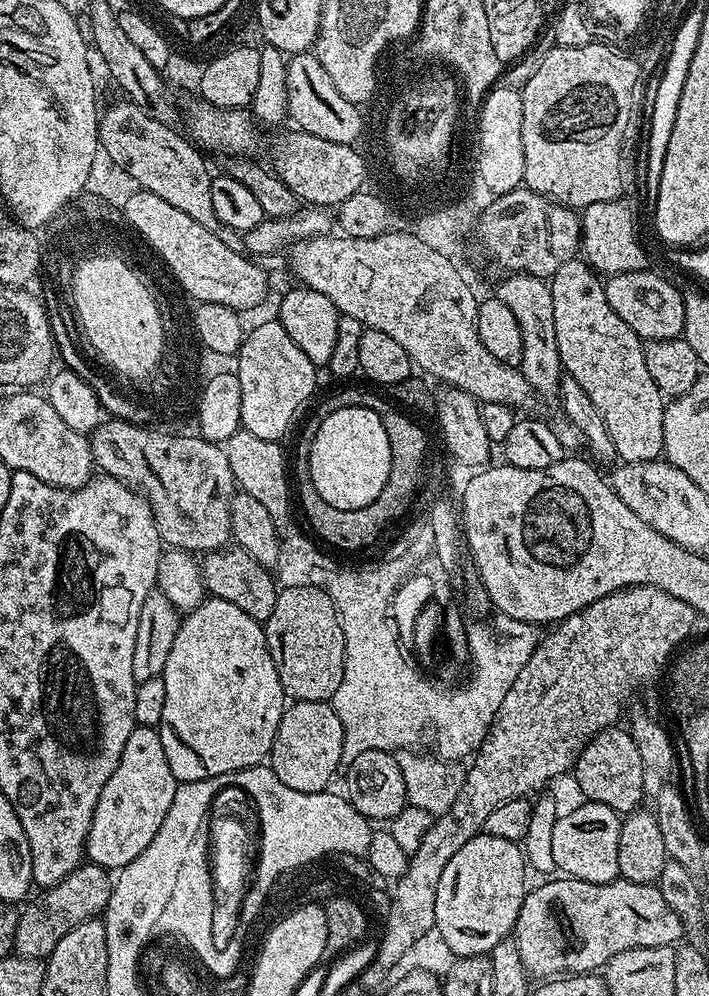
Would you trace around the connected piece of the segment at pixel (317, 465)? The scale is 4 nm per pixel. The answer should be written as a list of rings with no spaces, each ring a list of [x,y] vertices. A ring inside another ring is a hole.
[[[346,406],[327,413],[323,419],[312,436],[312,445],[308,448],[307,479],[320,499],[330,506],[338,506],[338,510],[358,510],[362,506],[370,506],[378,498],[378,494],[382,494],[386,478],[390,478],[392,461],[390,438],[386,438],[386,426],[382,426],[380,414],[362,406]]]

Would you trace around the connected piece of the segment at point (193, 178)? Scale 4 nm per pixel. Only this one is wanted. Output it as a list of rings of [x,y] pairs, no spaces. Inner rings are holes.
[[[120,98],[117,104],[110,105],[105,112],[103,109],[98,119],[100,146],[134,178],[139,189],[157,194],[170,206],[194,218],[230,250],[243,251],[243,235],[218,221],[211,205],[212,170],[209,170],[202,156],[203,151],[183,131],[175,132],[177,129],[173,125],[158,122],[158,118],[150,118],[146,110],[127,98]]]

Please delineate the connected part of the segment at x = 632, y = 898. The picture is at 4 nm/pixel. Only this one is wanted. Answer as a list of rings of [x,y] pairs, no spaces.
[[[619,878],[605,884],[559,879],[548,880],[533,892],[531,889],[525,895],[516,919],[514,939],[520,963],[529,977],[592,974],[603,969],[622,951],[672,946],[685,939],[685,924],[667,905],[656,884],[639,884]]]

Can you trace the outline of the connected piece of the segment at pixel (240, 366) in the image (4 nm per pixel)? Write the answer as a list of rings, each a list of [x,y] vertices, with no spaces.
[[[272,318],[268,320],[265,324],[260,324],[252,333],[250,331],[243,337],[243,344],[238,351],[238,359],[240,361],[234,365],[234,371],[238,382],[242,386],[242,418],[240,419],[243,431],[249,432],[250,434],[255,434],[257,438],[266,438],[267,440],[275,440],[277,442],[283,441],[283,436],[287,434],[288,427],[292,424],[292,419],[296,416],[296,411],[307,402],[312,396],[312,391],[316,388],[316,372],[318,372],[317,365],[310,362],[310,358],[306,358],[306,354],[302,354],[302,350],[298,350],[296,343],[290,338],[290,334],[286,334],[286,330],[282,330],[279,319]]]

